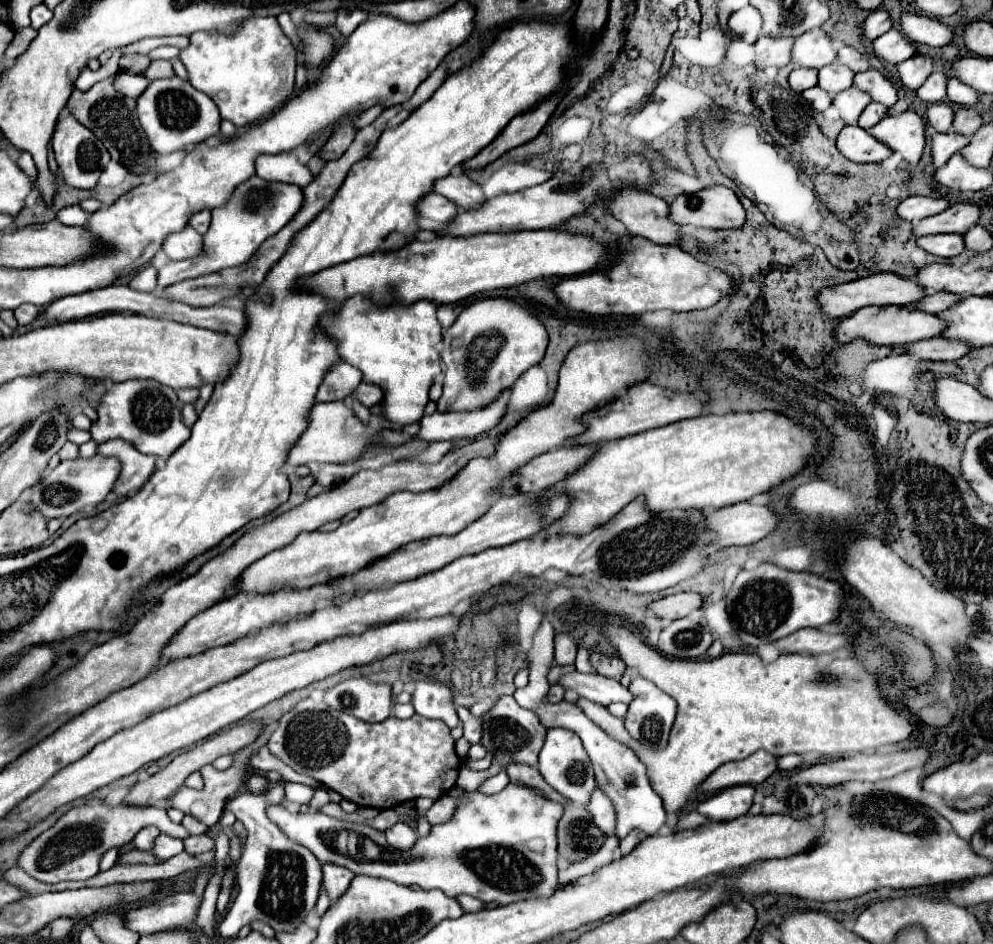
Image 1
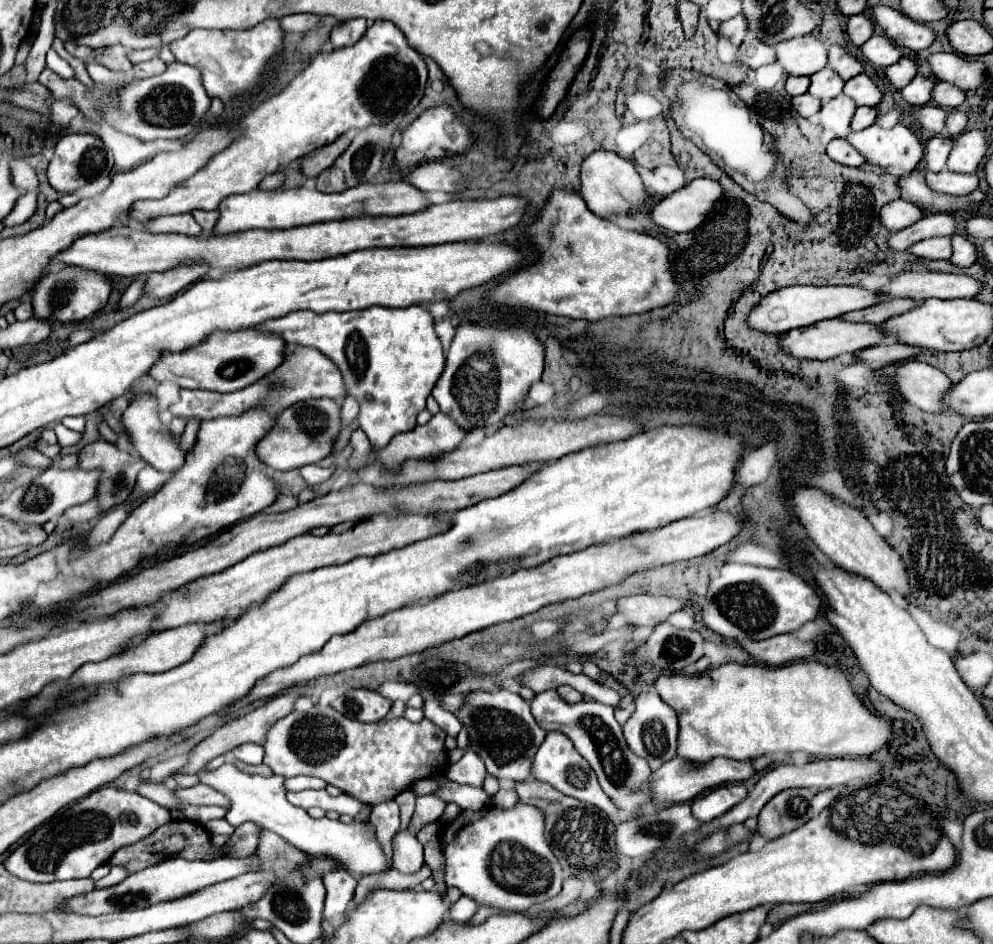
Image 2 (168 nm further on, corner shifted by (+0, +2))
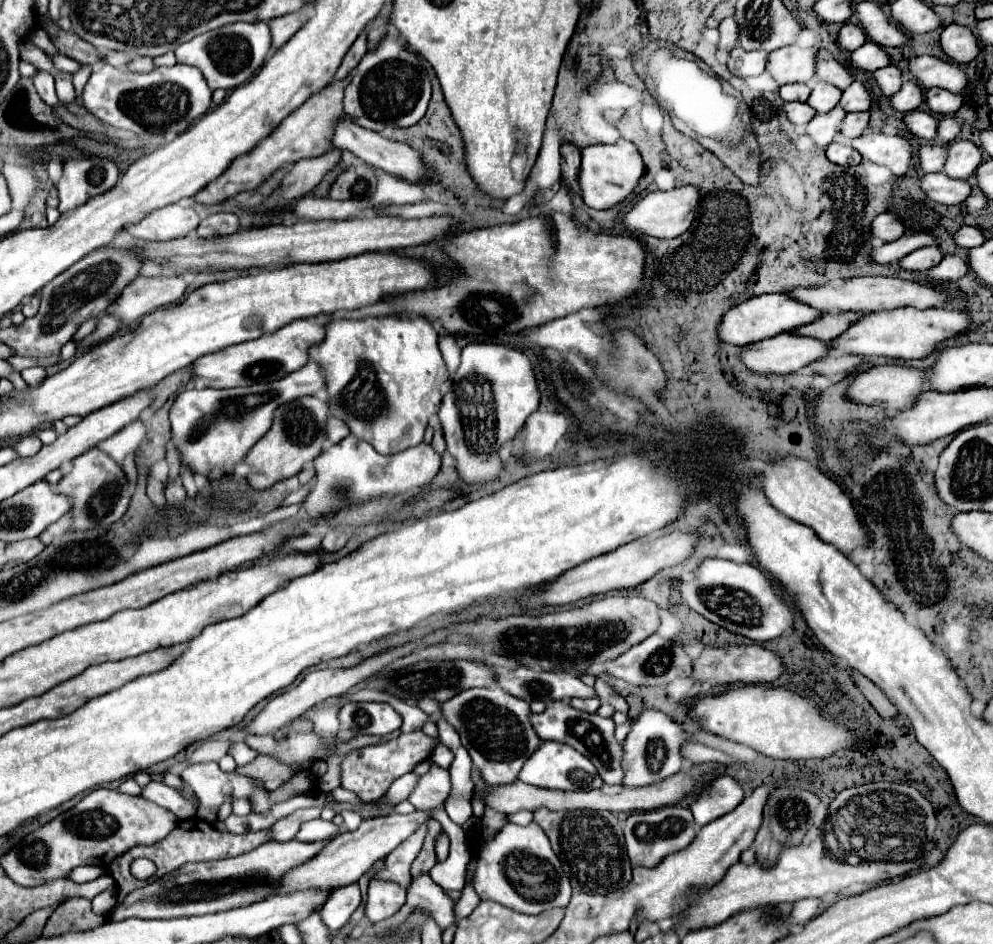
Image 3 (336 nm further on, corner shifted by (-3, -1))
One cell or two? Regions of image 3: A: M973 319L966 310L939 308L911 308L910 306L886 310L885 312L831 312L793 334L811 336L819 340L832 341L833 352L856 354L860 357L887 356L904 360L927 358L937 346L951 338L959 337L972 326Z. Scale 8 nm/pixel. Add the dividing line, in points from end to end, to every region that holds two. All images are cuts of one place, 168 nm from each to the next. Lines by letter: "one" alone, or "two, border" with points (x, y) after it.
A: two, border (865, 313), (849, 327), (832, 341)

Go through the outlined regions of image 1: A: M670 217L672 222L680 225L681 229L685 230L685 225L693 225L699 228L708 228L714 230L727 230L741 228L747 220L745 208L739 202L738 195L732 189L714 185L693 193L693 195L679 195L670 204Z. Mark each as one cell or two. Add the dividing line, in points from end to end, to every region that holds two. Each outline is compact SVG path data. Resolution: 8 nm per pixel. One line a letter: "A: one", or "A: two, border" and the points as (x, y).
A: one

